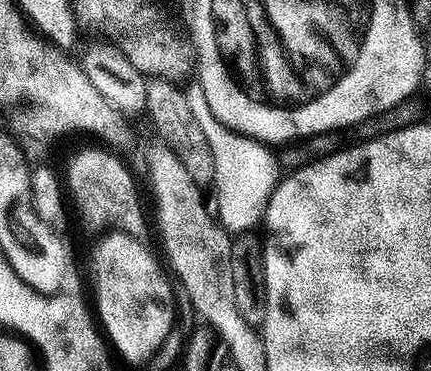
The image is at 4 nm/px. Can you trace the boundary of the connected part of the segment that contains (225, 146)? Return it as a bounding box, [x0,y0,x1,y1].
[185,82,281,236]

